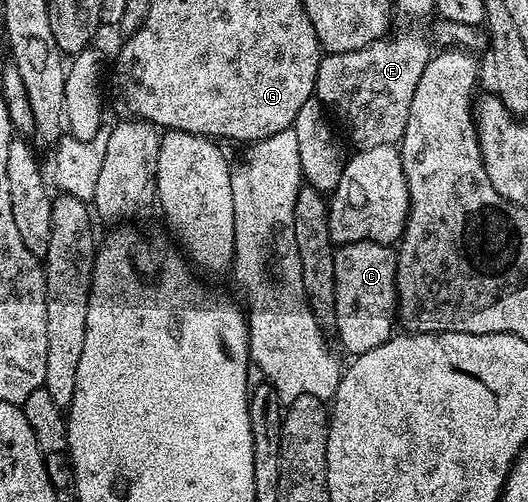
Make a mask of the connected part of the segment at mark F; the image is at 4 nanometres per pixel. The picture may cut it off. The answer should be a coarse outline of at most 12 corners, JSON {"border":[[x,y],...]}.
{"border":[[428,38],[326,54],[316,98],[357,151],[400,144]]}

